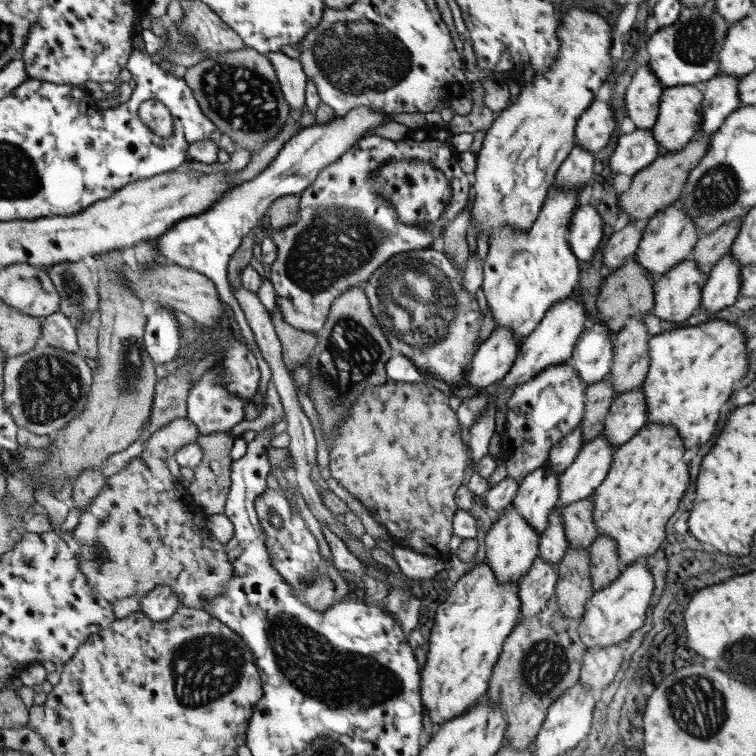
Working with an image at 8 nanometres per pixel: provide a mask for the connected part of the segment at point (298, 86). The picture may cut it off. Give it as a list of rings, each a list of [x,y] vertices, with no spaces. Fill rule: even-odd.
[[[271,52],[265,55],[271,64],[283,99],[290,109],[301,111],[304,107],[304,88],[306,77],[299,61],[288,58],[281,52]]]

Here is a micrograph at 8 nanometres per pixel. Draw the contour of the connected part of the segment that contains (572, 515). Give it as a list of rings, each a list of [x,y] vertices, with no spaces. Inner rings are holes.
[[[592,494],[564,506],[561,512],[561,521],[565,529],[565,539],[573,549],[588,549],[598,536],[593,525]]]

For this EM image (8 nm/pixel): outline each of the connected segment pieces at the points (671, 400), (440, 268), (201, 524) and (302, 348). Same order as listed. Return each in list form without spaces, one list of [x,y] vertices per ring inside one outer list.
[[[711,320],[694,326],[679,326],[675,329],[658,333],[648,338],[648,363],[645,378],[640,384],[646,406],[646,423],[668,424],[676,428],[677,434],[682,438],[685,448],[691,448],[693,444],[705,444],[715,424],[719,422],[717,412],[725,404],[725,400],[731,396],[733,382],[739,380],[747,370],[747,356],[743,351],[747,341],[743,331],[736,324],[727,320]]]
[[[431,247],[409,250],[394,254],[381,263],[361,286],[369,309],[393,352],[406,356],[418,370],[429,370],[445,382],[456,382],[457,386],[466,384],[473,349],[476,348],[475,337],[483,320],[475,296],[462,288],[462,270],[452,264],[444,251],[437,252]]]
[[[186,417],[170,420],[158,431],[152,432],[148,436],[139,456],[132,457],[130,461],[124,464],[121,470],[105,479],[99,494],[97,494],[84,510],[80,512],[79,522],[73,529],[73,540],[75,540],[76,544],[79,546],[80,551],[80,554],[76,558],[77,567],[82,572],[81,574],[84,576],[89,590],[108,603],[112,603],[115,600],[121,600],[121,598],[135,598],[135,600],[140,600],[146,592],[153,590],[155,586],[167,586],[169,590],[177,595],[177,600],[180,602],[181,606],[201,609],[205,601],[210,601],[214,596],[220,595],[225,591],[225,586],[229,584],[229,578],[233,578],[232,566],[228,561],[224,546],[213,538],[213,535],[211,535],[211,532],[205,525],[206,514],[193,502],[193,499],[189,496],[184,484],[175,481],[175,477],[169,473],[168,466],[166,465],[166,458],[169,458],[170,456],[173,457],[175,452],[182,446],[185,446],[190,442],[196,442],[198,436],[199,434],[196,426],[192,422],[189,422]]]
[[[279,310],[270,314],[273,330],[281,345],[281,356],[285,368],[290,371],[306,365],[312,348],[317,344],[316,333],[297,330],[283,322]]]

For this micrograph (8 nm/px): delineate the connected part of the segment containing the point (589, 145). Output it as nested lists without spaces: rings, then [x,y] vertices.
[[[593,100],[589,107],[579,116],[574,126],[574,142],[579,148],[589,153],[602,149],[615,130],[611,102]]]

